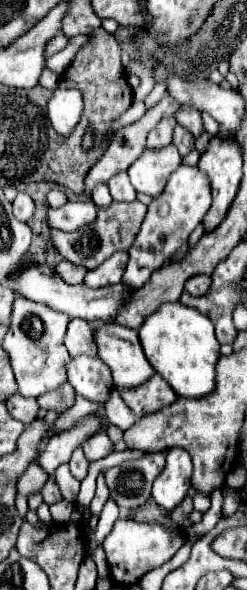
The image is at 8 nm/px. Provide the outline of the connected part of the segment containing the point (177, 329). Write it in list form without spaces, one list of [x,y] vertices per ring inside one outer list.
[[[183,303],[161,305],[139,329],[143,351],[153,369],[173,387],[179,397],[205,397],[215,389],[215,365],[221,357],[213,323]]]

